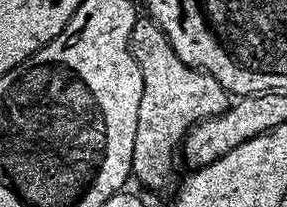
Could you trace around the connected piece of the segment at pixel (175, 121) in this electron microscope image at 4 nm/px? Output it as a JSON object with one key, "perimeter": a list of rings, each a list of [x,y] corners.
{"perimeter":[[[150,16],[136,17],[131,33],[131,55],[137,60],[137,68],[141,68],[143,77],[143,91],[141,92],[141,108],[137,108],[137,140],[133,140],[133,160],[131,161],[132,175],[140,178],[151,190],[159,190],[171,178],[171,161],[176,161],[177,151],[180,149],[183,138],[192,126],[203,122],[207,118],[225,112],[229,105],[227,91],[213,80],[203,70],[193,70],[185,65],[181,56],[173,52],[165,32]]]}

